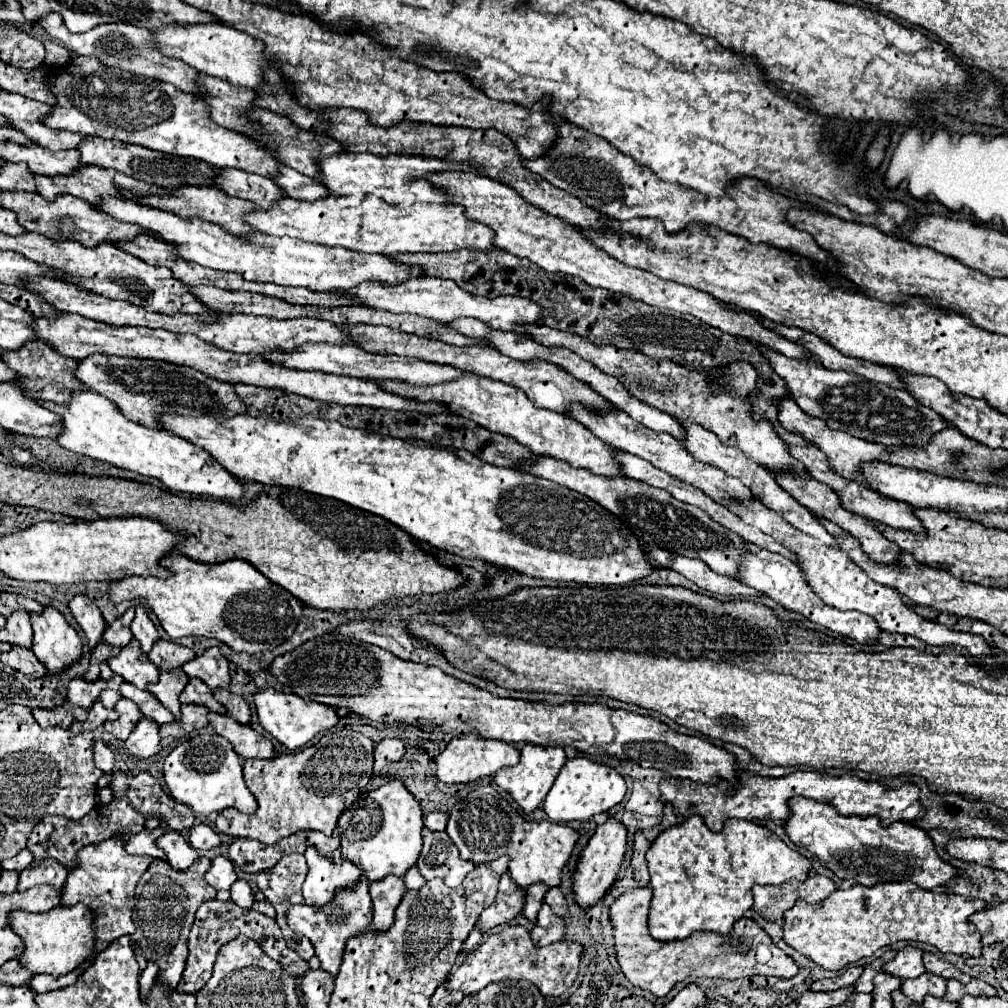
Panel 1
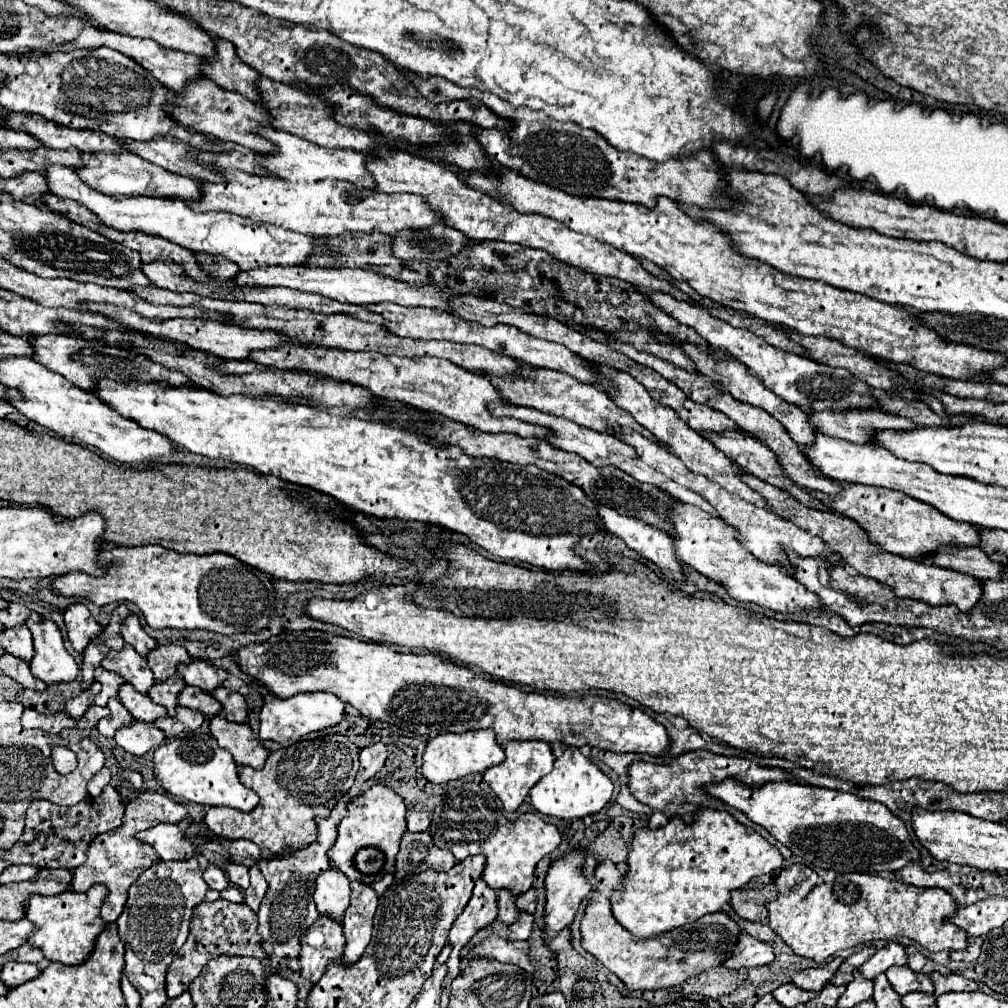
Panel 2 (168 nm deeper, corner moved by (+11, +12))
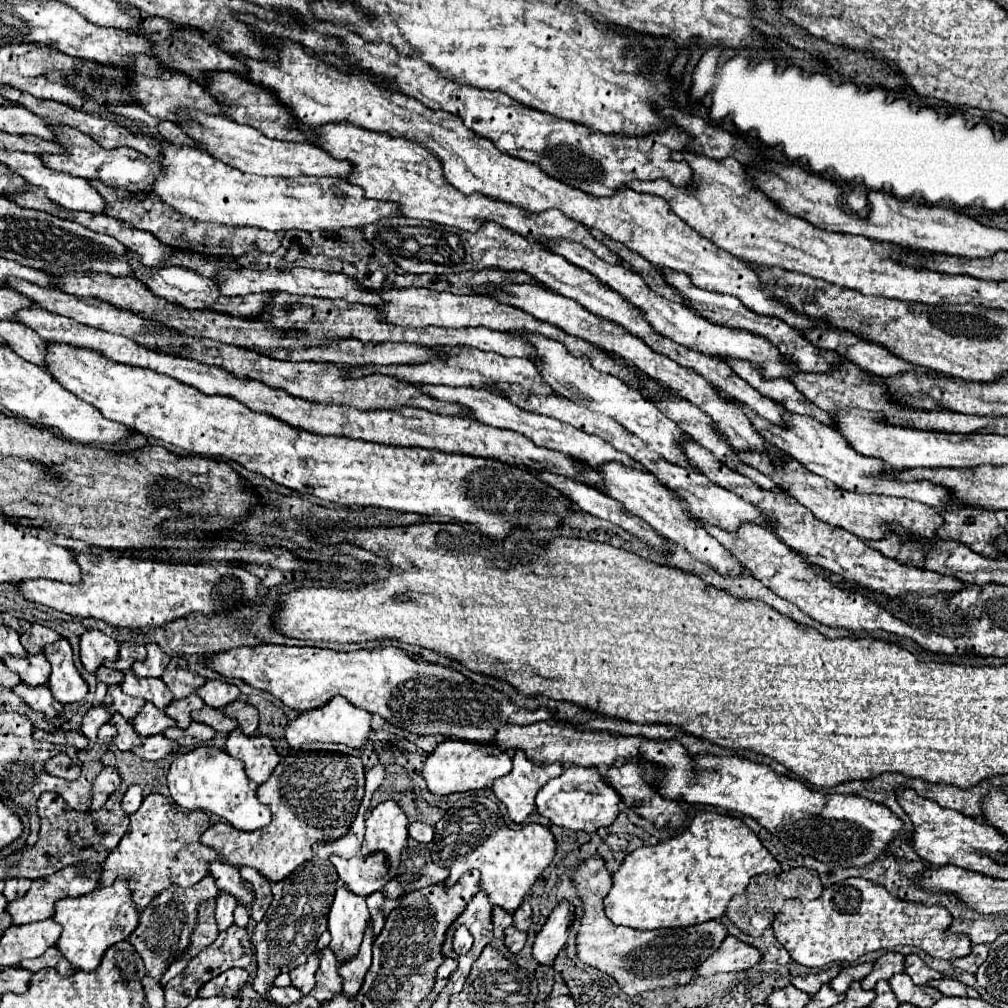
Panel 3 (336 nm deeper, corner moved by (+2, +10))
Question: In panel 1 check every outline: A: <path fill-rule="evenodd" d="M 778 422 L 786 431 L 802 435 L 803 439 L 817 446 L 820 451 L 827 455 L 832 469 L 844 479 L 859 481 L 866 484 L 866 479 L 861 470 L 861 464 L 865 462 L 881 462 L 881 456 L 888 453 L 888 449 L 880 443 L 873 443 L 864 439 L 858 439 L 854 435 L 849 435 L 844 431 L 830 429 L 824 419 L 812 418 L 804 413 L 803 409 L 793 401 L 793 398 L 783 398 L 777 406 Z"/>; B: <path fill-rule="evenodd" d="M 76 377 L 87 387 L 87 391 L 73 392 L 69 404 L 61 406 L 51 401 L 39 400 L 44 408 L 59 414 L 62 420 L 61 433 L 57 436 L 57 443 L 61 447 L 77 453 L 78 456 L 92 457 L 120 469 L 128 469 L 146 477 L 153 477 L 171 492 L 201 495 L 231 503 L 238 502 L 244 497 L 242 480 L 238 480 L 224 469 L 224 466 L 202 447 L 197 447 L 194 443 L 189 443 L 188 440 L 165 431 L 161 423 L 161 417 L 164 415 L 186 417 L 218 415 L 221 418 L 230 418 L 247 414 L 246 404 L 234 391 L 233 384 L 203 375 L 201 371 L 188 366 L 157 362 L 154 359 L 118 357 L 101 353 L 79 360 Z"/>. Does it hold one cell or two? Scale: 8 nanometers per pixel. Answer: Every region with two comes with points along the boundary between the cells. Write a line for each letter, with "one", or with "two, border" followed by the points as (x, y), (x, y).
A: one
B: two, border (87, 390), (91, 389), (106, 397), (132, 421), (140, 422), (156, 430), (163, 430)

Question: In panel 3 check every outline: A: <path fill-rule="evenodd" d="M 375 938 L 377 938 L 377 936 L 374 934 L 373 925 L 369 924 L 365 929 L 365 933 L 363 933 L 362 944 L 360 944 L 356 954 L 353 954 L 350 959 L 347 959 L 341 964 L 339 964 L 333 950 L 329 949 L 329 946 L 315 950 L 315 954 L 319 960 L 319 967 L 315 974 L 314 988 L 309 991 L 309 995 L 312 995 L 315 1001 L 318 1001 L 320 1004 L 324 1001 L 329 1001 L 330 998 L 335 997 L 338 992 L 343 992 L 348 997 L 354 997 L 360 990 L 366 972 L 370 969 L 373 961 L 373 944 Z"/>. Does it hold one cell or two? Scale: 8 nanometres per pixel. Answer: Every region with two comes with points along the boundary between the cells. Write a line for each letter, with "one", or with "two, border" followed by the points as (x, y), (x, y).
A: two, border (339, 964), (338, 972), (342, 978), (342, 991)

